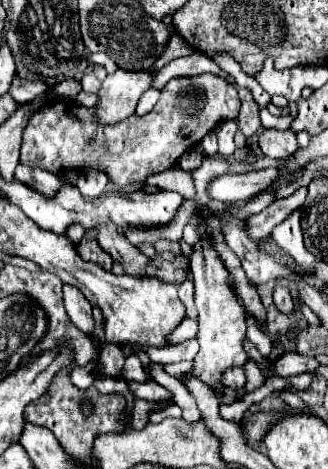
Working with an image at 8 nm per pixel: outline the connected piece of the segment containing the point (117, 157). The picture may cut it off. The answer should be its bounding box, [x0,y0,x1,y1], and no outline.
[20,73,240,187]

